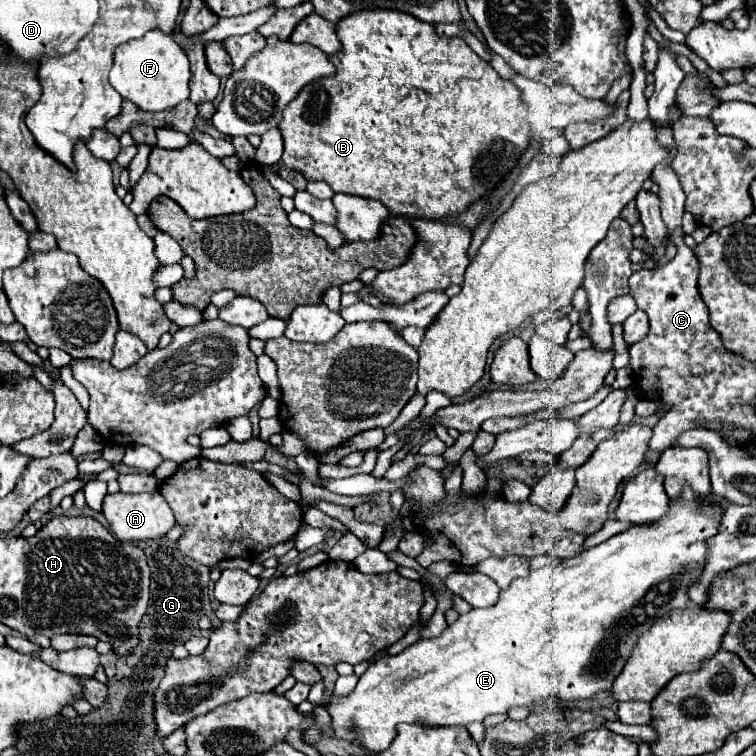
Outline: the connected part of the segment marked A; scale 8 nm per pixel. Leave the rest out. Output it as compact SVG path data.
M122 492L106 494L102 502L102 514L106 516L114 536L128 542L158 540L176 524L170 504L166 504L166 500L158 492L154 494L122 494Z

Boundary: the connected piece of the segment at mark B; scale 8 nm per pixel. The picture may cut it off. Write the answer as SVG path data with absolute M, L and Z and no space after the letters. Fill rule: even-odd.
M390 10L358 12L354 16L346 16L346 20L340 20L336 24L336 32L342 42L342 50L332 56L332 62L336 64L336 74L330 78L316 80L314 84L308 84L282 114L280 122L280 132L284 136L282 164L286 168L302 172L306 180L322 180L334 192L380 200L388 208L388 212L410 220L412 218L446 220L450 216L458 216L464 210L468 210L468 206L474 204L476 200L482 200L486 194L492 194L492 190L516 168L520 156L526 152L530 144L530 124L526 118L528 108L522 100L522 92L510 80L500 78L498 72L476 52L472 52L462 38L438 36L432 24L416 20L406 12L390 12Z

